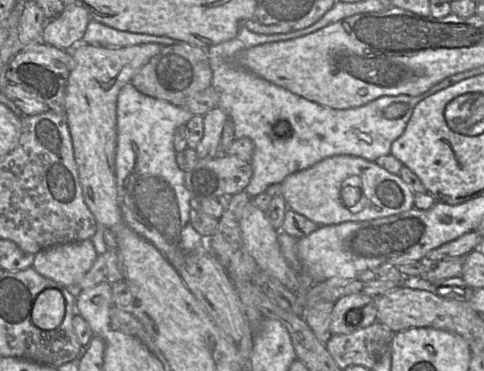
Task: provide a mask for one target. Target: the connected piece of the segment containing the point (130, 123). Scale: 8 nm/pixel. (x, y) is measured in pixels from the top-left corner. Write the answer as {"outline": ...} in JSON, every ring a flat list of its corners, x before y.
{"outline":[[132,83,124,85,117,98,117,146,116,146,116,156,115,156,115,176,116,176,116,186,117,186,117,195,118,195,118,204,122,213,124,221,137,232,140,236,147,239,151,242,167,259,167,254,169,251,192,251,198,247,207,246,207,239,210,237,203,237,200,235,190,222,190,209,194,204,194,199,191,193,185,186,183,172,177,162,176,162,176,151,174,149,174,135,176,129,179,126,186,125,188,121,193,117,193,114,186,110,184,107,179,107,171,104,168,101,160,100,147,96,139,92]]}

